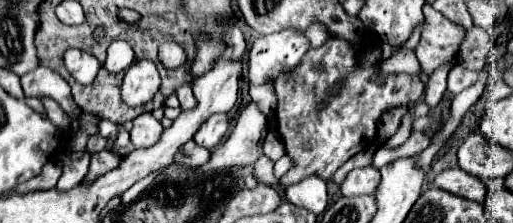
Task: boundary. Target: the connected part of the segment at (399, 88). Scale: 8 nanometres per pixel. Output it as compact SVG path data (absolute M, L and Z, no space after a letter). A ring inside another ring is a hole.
M329 37L323 47L307 51L301 67L289 81L285 77L275 79L275 91L279 97L275 111L277 131L283 139L287 155L293 161L293 167L281 177L283 187L295 185L305 177L321 177L323 181L329 181L345 161L375 142L375 127L383 111L399 105L407 107L423 95L425 83L419 79L419 75L399 73L389 75L381 85L371 83L369 77L375 73L375 67L361 69L357 65L359 49L361 47L349 47L349 43ZM315 67L321 67L323 71L315 71ZM339 79L345 81L339 93L329 99L323 111L317 111L317 101L321 101L325 91Z

